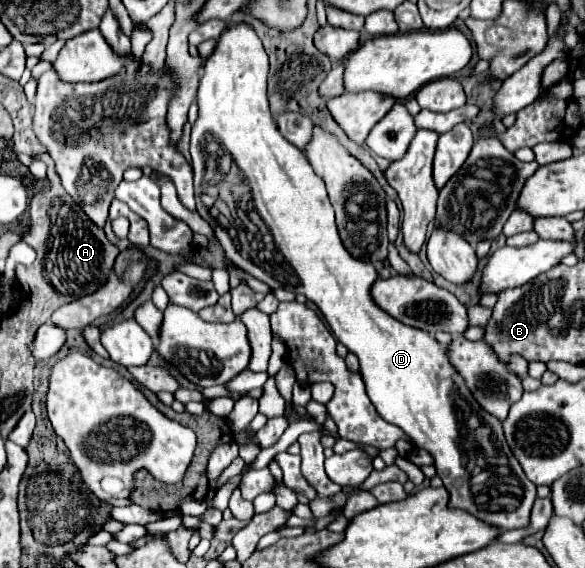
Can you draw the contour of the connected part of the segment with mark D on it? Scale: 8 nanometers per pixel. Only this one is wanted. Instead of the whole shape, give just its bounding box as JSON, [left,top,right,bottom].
[191,23,537,529]

